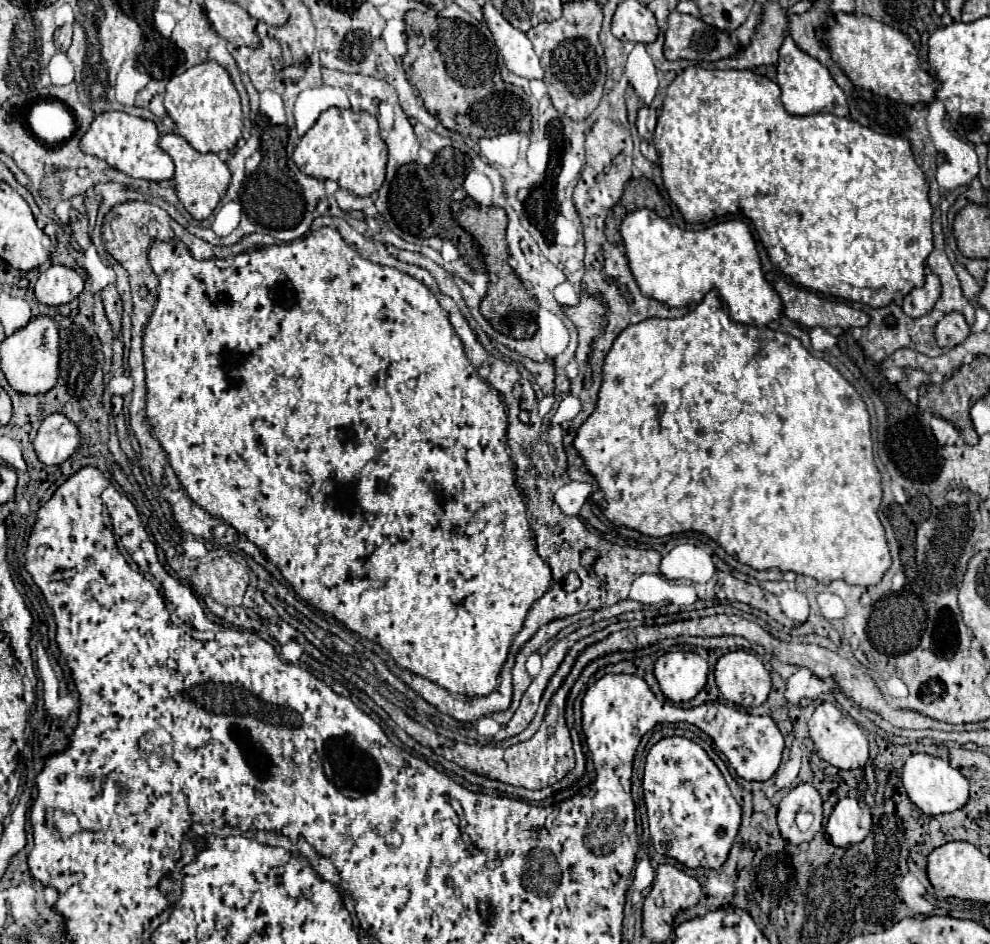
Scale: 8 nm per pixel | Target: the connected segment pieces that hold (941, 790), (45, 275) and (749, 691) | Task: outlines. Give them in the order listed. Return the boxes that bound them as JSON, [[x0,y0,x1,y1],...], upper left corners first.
[[902,753,968,815],[34,265,84,307],[714,651,770,705]]

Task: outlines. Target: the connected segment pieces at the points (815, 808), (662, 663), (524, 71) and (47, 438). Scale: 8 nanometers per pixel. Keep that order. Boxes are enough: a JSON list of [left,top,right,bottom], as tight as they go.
[[778,783,822,845],[654,651,708,703],[484,5,544,79],[34,415,78,465]]

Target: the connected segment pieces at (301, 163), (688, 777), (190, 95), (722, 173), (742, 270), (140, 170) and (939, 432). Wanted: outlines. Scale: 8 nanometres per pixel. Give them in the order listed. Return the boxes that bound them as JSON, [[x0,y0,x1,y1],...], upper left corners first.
[[292,107,388,197],[642,737,742,869],[164,61,242,153],[654,67,932,307],[620,209,784,327],[80,111,174,181],[930,417,958,445]]

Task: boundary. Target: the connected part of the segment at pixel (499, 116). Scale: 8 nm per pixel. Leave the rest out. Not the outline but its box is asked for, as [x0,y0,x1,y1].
[402,11,532,139]

